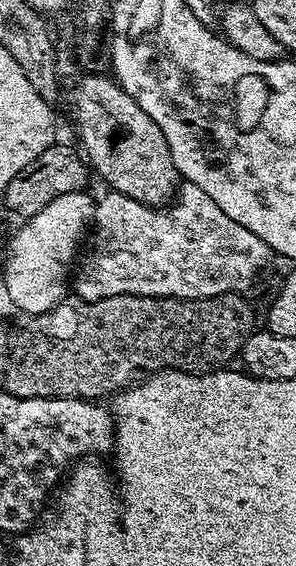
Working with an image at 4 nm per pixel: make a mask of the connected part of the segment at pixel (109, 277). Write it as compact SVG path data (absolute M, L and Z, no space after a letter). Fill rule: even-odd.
M197 184L180 185L174 208L144 204L112 190L106 193L97 200L97 209L91 218L94 225L97 223L93 249L86 254L81 269L75 272L76 295L82 300L112 296L174 296L176 300L198 300L228 292L245 294L269 264L269 245L247 230L247 226L239 226L239 222L229 218Z

